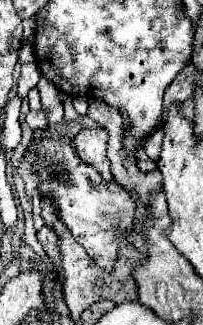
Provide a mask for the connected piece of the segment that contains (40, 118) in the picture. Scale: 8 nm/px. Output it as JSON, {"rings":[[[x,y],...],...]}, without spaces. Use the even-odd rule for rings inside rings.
{"rings":[[[30,110],[28,116],[26,116],[26,124],[28,124],[32,130],[46,128],[46,126],[48,126],[48,112],[46,112],[46,110]]]}

